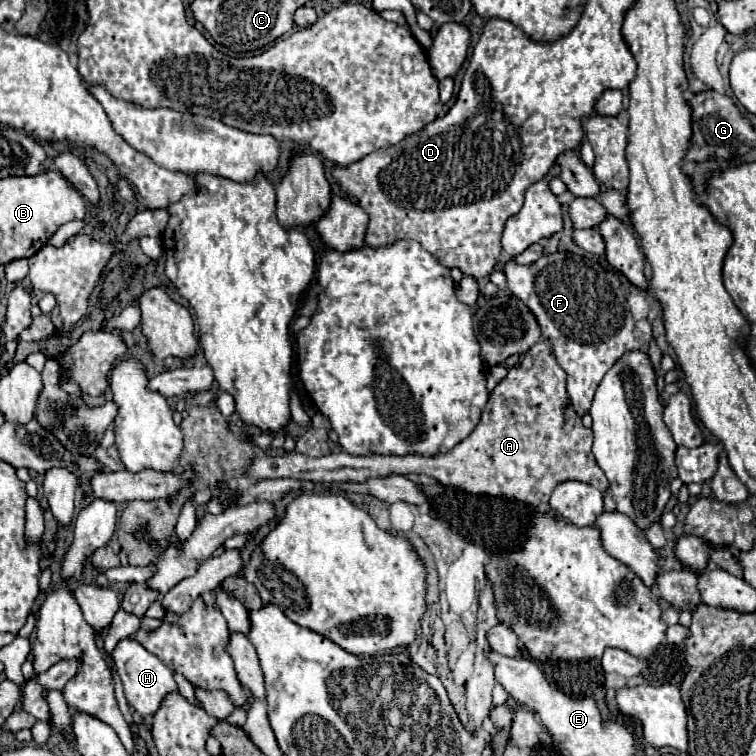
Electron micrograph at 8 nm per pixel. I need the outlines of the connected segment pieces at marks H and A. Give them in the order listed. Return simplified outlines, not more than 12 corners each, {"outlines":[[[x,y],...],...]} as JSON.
{"outlines":[[[135,640],[113,650],[127,702],[153,716],[173,672]],[[547,340],[495,386],[475,430],[435,456],[297,450],[251,480],[425,474],[545,508],[559,482],[605,492]]]}

